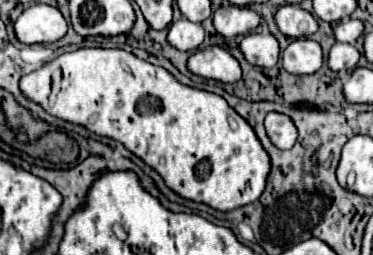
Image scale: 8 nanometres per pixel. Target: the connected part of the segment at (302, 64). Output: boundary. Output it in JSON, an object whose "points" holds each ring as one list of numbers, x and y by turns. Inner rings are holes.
{"points":[[301,38,301,40,293,40,285,52,283,52,283,68,291,74,315,74,321,64,323,64,323,52,319,42,309,40,309,38]]}

